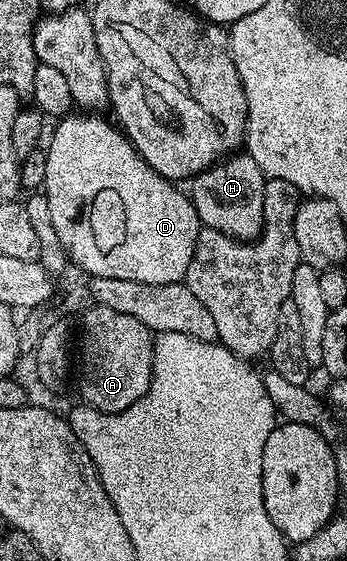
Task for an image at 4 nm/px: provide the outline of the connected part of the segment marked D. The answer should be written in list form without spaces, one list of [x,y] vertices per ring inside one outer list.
[[[72,113],[70,115],[62,116],[58,120],[59,123],[55,127],[55,132],[51,135],[51,144],[45,147],[47,153],[47,160],[45,161],[45,181],[43,182],[42,190],[45,192],[47,196],[47,200],[49,201],[49,214],[53,216],[53,229],[57,229],[57,237],[61,237],[61,245],[67,251],[67,258],[70,260],[72,264],[75,263],[80,267],[83,271],[88,271],[88,276],[94,277],[96,279],[100,279],[101,277],[118,277],[121,281],[141,281],[145,285],[169,285],[170,283],[182,283],[186,280],[187,270],[189,269],[189,261],[193,261],[193,253],[195,252],[195,246],[197,245],[197,237],[199,236],[199,228],[201,226],[199,222],[199,218],[197,217],[197,209],[191,204],[191,196],[188,194],[186,190],[178,191],[176,184],[172,182],[170,179],[166,179],[163,175],[158,175],[151,168],[150,165],[142,157],[139,155],[139,151],[131,144],[131,140],[127,138],[126,135],[123,134],[122,130],[110,118],[102,119],[102,114],[99,113]]]

